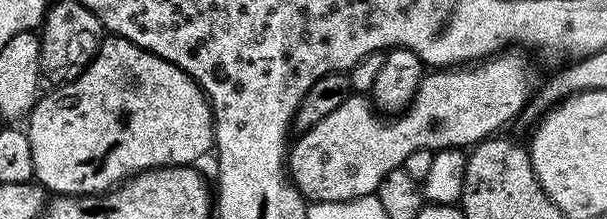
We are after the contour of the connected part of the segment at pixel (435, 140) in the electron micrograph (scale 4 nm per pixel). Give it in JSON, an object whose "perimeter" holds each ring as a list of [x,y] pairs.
{"perimeter":[[[505,49],[499,55],[485,58],[473,67],[461,65],[455,69],[433,70],[420,80],[412,102],[402,113],[391,117],[381,117],[371,98],[360,93],[352,94],[349,99],[342,101],[342,105],[338,105],[338,109],[334,109],[334,113],[329,113],[324,120],[318,121],[318,125],[314,125],[314,129],[303,132],[297,143],[295,140],[291,144],[286,162],[293,185],[300,190],[305,200],[314,203],[350,201],[376,194],[382,177],[403,167],[406,157],[410,157],[410,153],[417,149],[433,153],[444,147],[468,149],[484,139],[493,138],[497,133],[503,132],[500,130],[511,119],[515,120],[519,116],[534,94],[532,67],[524,55],[527,54],[516,49]]]}

